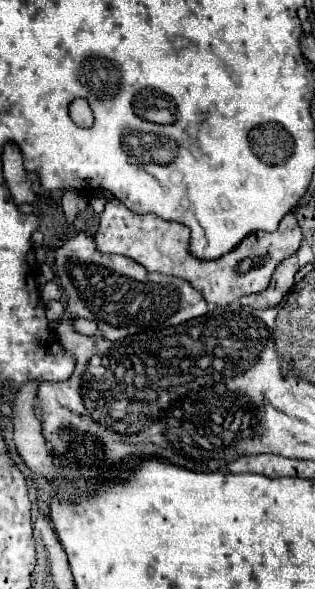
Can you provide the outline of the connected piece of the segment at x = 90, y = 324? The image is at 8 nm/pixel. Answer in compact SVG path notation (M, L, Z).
M78 318L78 320L74 322L74 328L76 328L76 332L88 332L88 336L100 334L100 332L98 332L98 326L94 324L94 320L82 320L82 318Z

